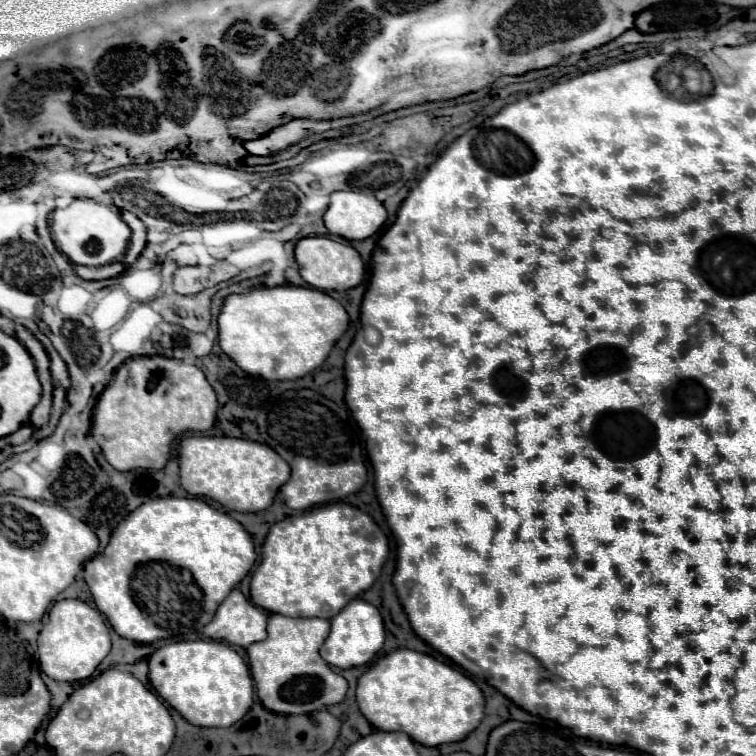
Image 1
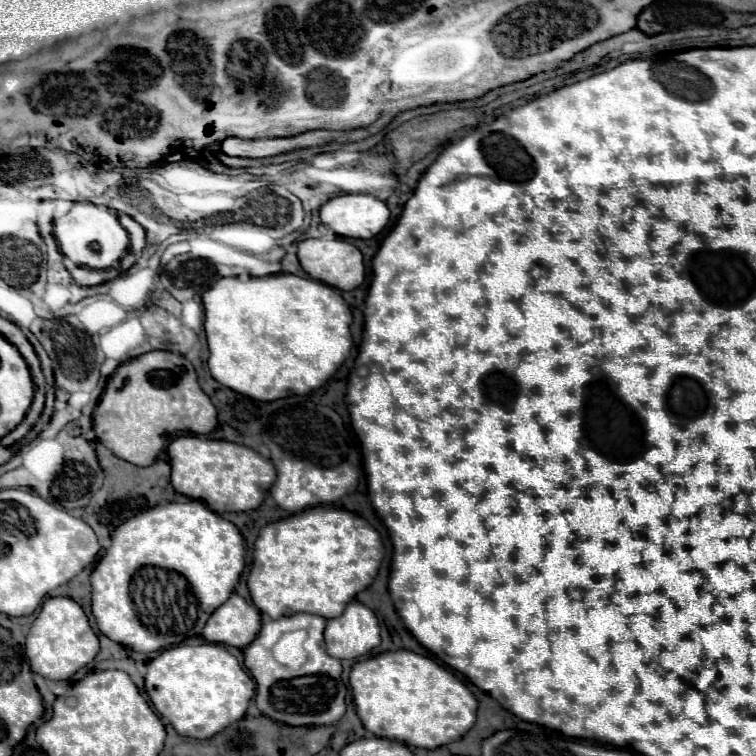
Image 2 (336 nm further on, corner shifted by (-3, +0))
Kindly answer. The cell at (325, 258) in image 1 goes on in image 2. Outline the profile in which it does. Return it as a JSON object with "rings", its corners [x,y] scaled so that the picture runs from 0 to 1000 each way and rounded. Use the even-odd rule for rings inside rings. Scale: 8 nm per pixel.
{"rings":[[[451,315],[443,317],[401,317],[396,320],[396,347],[398,354],[417,370],[435,376],[448,384],[470,384],[480,368],[483,368],[483,354],[480,354],[480,336],[464,323]]]}

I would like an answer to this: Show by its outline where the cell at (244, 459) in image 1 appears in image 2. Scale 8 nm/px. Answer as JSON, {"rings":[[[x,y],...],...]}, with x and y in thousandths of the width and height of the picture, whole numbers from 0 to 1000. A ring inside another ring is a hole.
{"rings":[[[237,577],[224,587],[221,601],[229,622],[229,646],[242,656],[271,664],[287,680],[340,675],[364,638],[361,611],[319,587],[276,582],[269,577]]]}

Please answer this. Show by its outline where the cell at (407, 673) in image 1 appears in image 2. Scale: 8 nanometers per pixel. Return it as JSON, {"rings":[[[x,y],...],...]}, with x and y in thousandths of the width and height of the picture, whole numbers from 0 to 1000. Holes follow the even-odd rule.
{"rings":[[[544,860],[507,862],[475,873],[464,886],[462,905],[472,947],[491,971],[504,976],[570,992],[607,979],[628,958],[634,929],[626,915],[599,889]]]}

